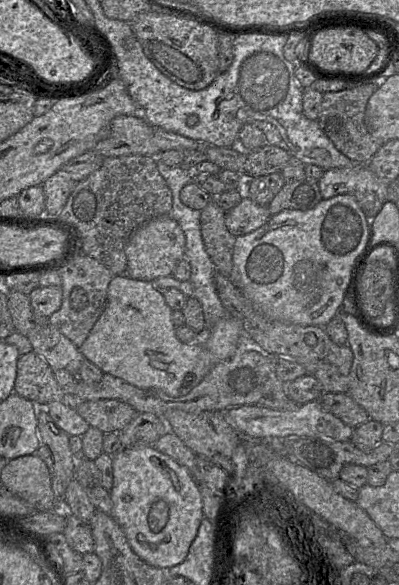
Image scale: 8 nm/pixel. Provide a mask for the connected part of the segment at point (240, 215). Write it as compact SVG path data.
M244 197L238 205L225 212L225 225L233 236L238 237L262 227L270 217L267 206L260 206Z

